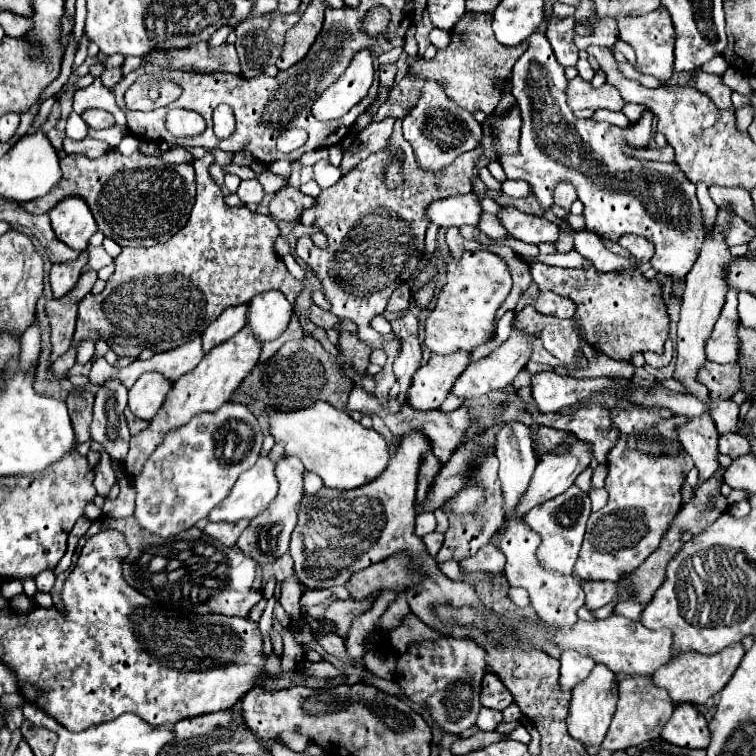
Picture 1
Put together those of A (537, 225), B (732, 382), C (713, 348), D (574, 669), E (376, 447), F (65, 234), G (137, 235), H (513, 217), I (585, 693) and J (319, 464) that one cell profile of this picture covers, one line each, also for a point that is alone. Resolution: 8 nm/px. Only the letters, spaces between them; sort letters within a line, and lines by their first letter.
A H
B
C
D
E J
F
G
I

